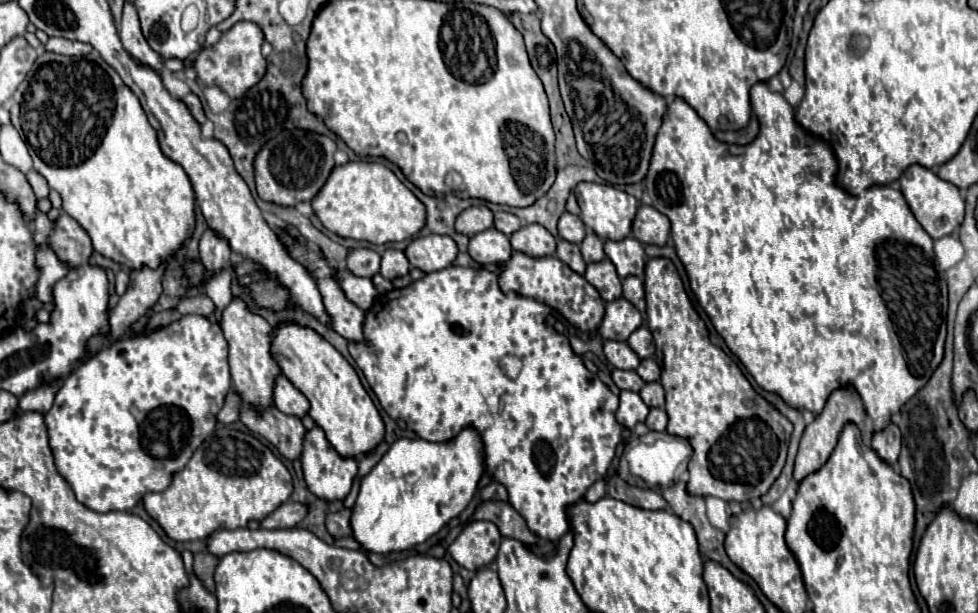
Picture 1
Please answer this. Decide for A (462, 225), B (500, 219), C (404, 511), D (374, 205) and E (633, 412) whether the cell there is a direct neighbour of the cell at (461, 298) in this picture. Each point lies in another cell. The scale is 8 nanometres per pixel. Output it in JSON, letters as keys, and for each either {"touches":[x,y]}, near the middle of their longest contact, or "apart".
{"A":"apart","B":"apart","C":{"touches":[456,436]},"D":"apart","E":{"touches":[615,413]}}

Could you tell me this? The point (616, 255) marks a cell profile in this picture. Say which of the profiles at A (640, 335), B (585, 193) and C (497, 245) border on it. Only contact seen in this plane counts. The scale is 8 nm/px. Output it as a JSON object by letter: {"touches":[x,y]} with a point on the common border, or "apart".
{"A":"apart","B":{"touches":[618,240]},"C":"apart"}

